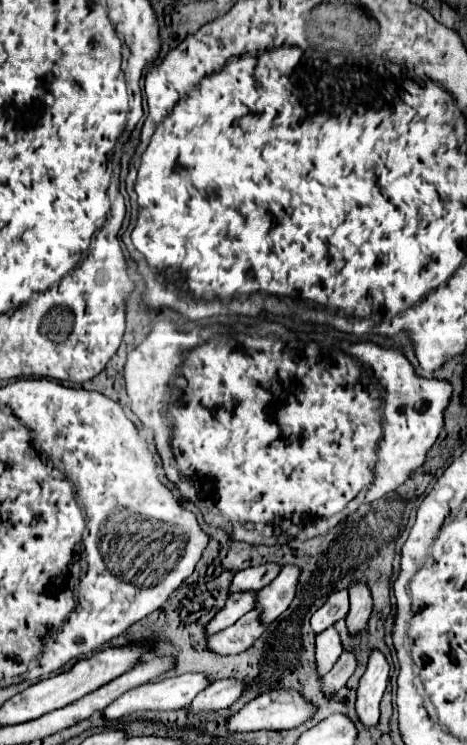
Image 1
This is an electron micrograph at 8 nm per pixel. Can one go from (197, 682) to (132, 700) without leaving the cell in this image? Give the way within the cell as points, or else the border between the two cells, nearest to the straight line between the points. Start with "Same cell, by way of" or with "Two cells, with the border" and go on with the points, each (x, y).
Same cell, by way of (164, 693)

